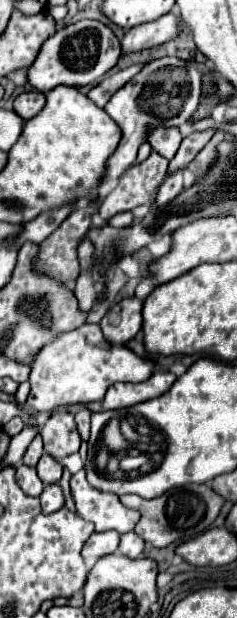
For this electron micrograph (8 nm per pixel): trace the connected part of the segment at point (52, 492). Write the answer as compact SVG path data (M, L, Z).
M49 484L45 486L43 494L39 496L41 500L41 510L43 514L51 514L51 512L57 512L59 508L63 508L63 492L61 492L61 486L59 484Z

